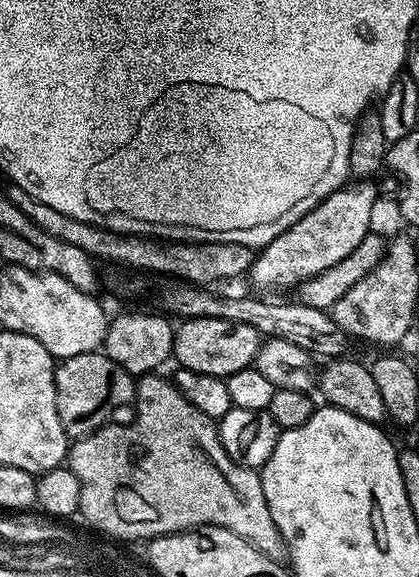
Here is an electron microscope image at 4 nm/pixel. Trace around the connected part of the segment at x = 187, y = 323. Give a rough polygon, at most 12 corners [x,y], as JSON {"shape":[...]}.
{"shape":[[198,316],[177,325],[178,368],[225,378],[251,367],[252,326]]}

